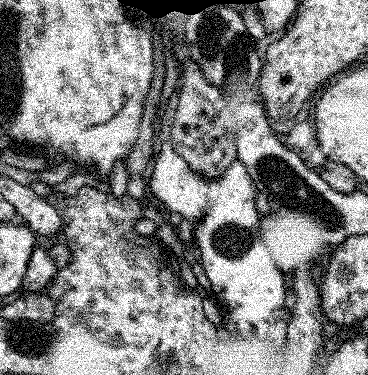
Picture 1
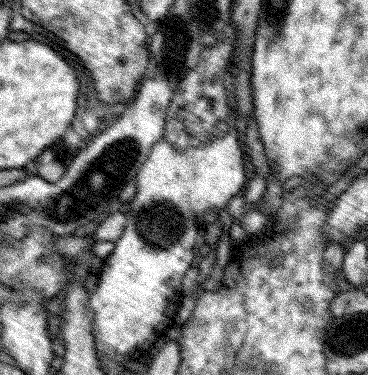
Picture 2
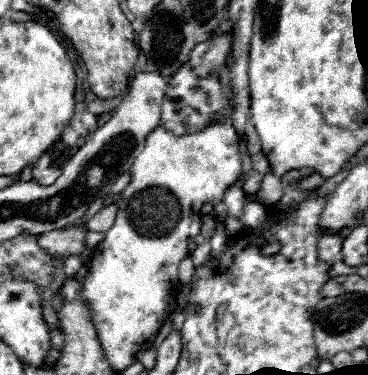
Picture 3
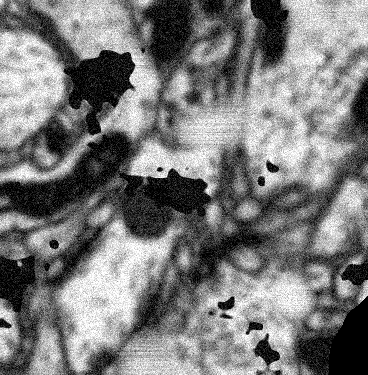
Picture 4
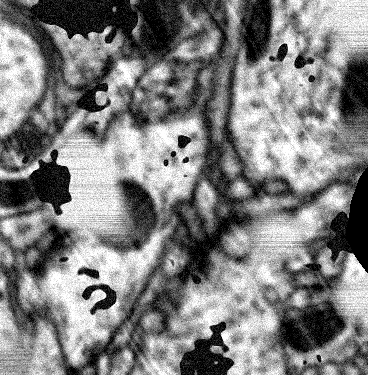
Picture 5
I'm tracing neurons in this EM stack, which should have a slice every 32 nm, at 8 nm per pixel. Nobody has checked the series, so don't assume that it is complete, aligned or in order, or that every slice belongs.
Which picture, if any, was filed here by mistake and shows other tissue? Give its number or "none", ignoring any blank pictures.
none

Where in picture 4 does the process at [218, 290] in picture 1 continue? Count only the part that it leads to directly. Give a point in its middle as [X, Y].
[114, 282]

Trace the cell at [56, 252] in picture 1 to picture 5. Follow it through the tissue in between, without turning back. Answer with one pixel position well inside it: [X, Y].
[298, 258]

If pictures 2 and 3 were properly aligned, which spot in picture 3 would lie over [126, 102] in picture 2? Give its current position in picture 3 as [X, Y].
[121, 96]

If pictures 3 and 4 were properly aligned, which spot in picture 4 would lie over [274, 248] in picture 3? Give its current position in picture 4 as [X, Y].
[253, 263]

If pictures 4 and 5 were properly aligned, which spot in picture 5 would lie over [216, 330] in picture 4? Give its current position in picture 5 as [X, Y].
[194, 334]

